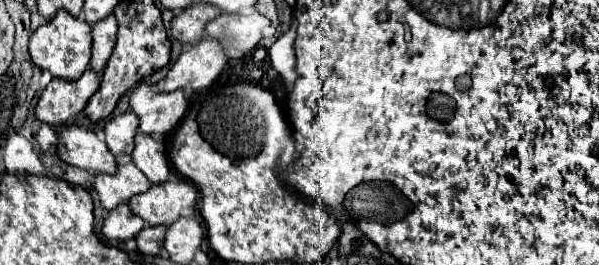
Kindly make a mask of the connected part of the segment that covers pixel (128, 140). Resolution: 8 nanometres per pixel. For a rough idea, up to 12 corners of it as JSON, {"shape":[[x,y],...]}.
{"shape":[[133,112],[115,116],[103,128],[113,156],[133,152],[139,118]]}

